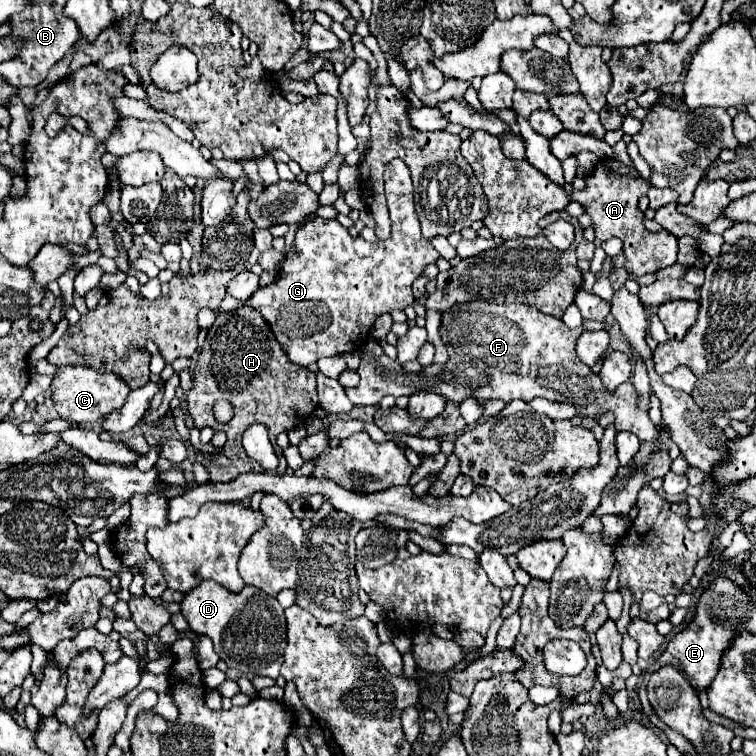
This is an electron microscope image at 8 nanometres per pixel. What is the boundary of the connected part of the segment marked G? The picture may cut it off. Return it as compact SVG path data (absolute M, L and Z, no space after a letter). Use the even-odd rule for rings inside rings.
M399 158L391 160L385 166L385 196L391 214L391 238L377 240L371 244L365 242L361 236L353 238L347 232L347 228L343 228L337 220L315 216L297 232L295 252L287 254L279 280L265 288L259 288L249 300L245 300L245 306L251 306L267 320L275 338L281 342L283 350L287 352L293 364L309 366L323 356L357 352L369 338L371 326L377 320L377 316L387 314L391 310L405 310L413 304L415 298L411 292L411 284L423 274L423 268L427 264L437 262L437 250L431 246L429 240L421 236L413 204L411 174L407 164Z

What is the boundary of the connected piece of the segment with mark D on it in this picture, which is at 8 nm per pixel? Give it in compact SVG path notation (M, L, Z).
M205 580L183 596L181 614L195 634L203 634L213 640L217 656L225 660L229 668L241 672L249 680L255 676L279 676L287 626L283 608L275 598L265 596L265 592L251 586L233 594L227 588L221 588L221 584Z

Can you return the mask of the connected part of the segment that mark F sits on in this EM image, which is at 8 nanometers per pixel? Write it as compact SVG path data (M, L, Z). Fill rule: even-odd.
M483 300L459 304L443 312L441 336L449 352L445 364L431 364L411 374L385 354L379 360L367 356L361 360L361 384L345 392L355 406L377 406L387 394L399 398L411 396L417 390L441 394L455 404L461 404L465 398L475 398L477 402L495 398L503 402L529 402L533 398L545 398L549 402L571 404L585 418L611 410L615 412L618 431L633 432L639 440L657 440L659 432L655 432L649 414L639 408L639 396L633 384L625 382L609 396L601 378L577 358L575 342L581 332L581 328L571 330L561 318L545 316L527 304L495 304Z

